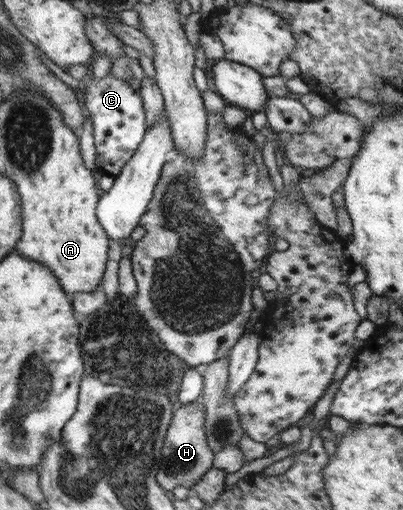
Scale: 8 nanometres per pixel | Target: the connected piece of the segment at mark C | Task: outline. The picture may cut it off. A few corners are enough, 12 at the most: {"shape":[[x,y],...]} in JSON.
{"shape":[[89,73],[80,89],[97,169],[116,176],[147,131],[138,90]]}

